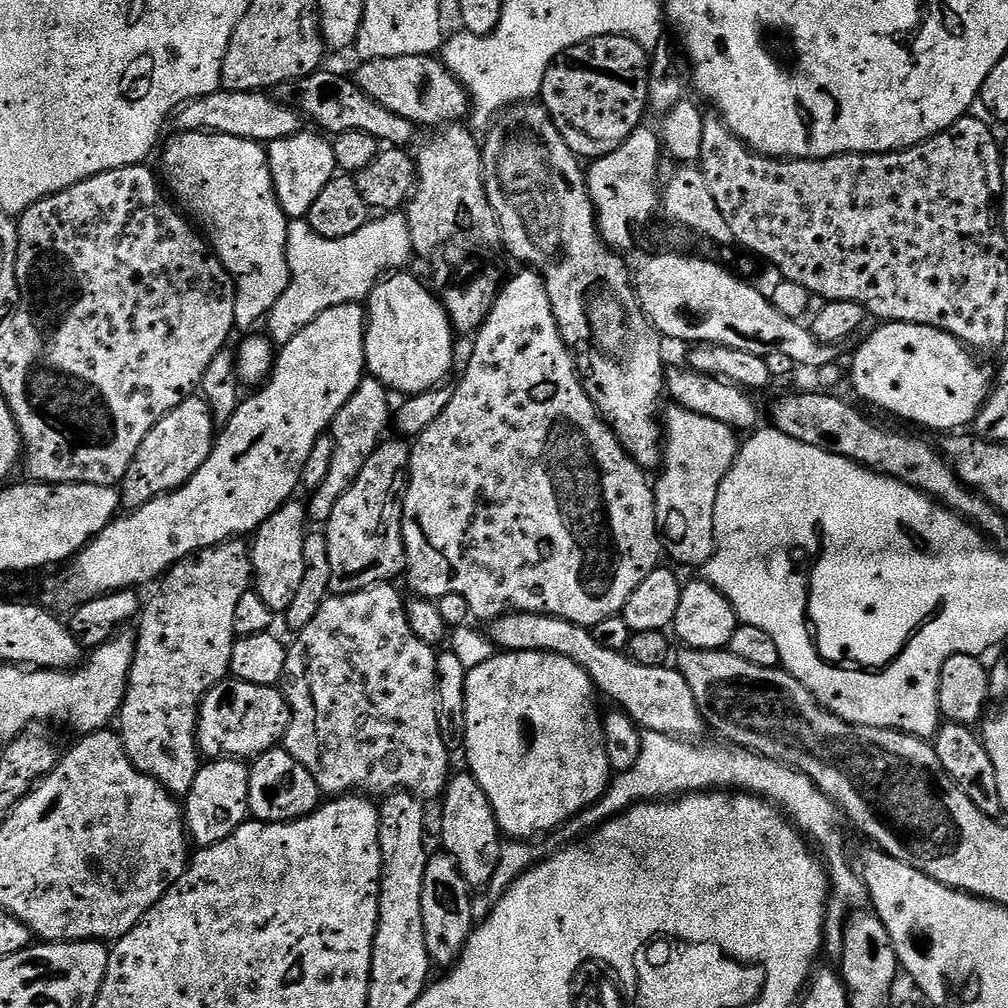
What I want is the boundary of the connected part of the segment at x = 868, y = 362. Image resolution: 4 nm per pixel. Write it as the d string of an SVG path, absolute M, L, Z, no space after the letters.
M884 322L877 332L872 332L860 344L856 357L852 360L852 388L868 404L897 416L900 420L909 420L912 424L921 424L932 432L952 434L973 423L980 407L988 400L988 393L994 387L994 372L983 368L977 357L958 338L938 330L934 326L921 324L897 324Z

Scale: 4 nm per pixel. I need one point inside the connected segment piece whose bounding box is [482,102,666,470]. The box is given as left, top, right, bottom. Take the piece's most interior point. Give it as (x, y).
(540, 195)

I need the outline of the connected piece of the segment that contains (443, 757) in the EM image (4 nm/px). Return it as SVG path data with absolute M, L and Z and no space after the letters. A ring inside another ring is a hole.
M389 582L360 592L329 595L316 620L302 629L308 644L312 644L312 689L324 756L324 776L320 776L318 786L328 798L359 792L383 798L401 790L429 798L439 797L448 787L450 753L438 730L441 693L436 692L436 652L412 629L396 586ZM364 640L376 640L376 648L368 652Z

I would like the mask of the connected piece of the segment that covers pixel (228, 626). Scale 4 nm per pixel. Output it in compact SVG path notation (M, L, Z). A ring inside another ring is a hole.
M233 538L178 561L159 581L160 593L149 604L147 601L143 605L138 617L140 632L135 633L136 653L118 713L118 735L134 767L147 776L153 776L177 798L187 797L202 767L202 753L196 742L200 704L206 693L229 675L232 648L238 639L234 630L234 613L238 611L242 594L246 594L254 584L252 553L249 545L244 543L243 539Z

